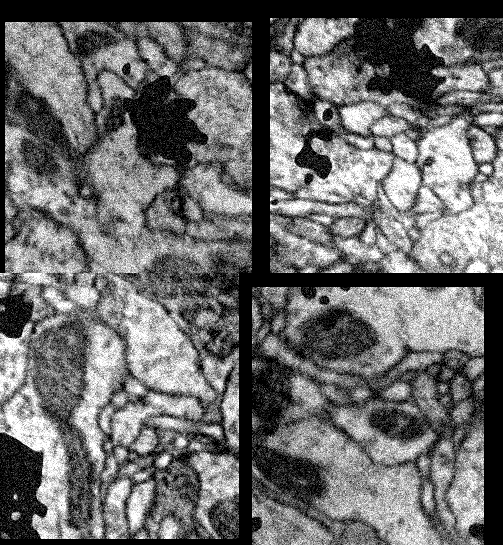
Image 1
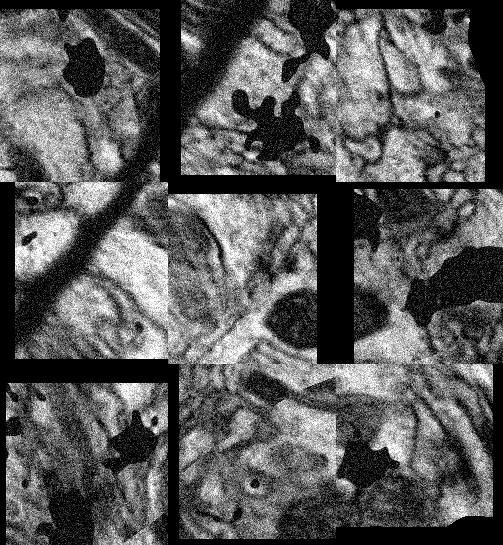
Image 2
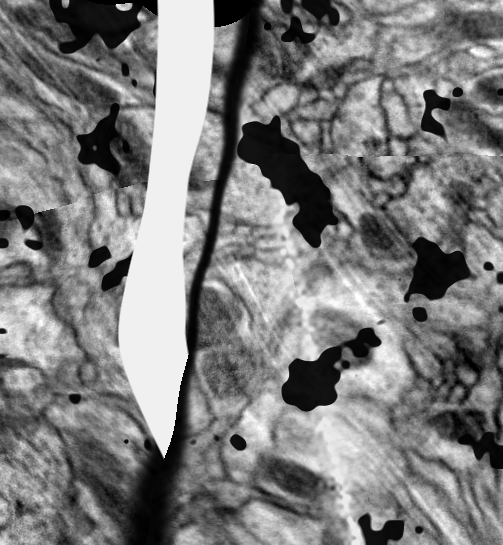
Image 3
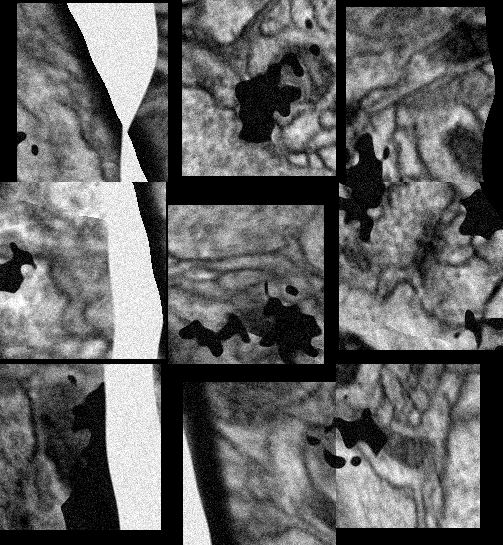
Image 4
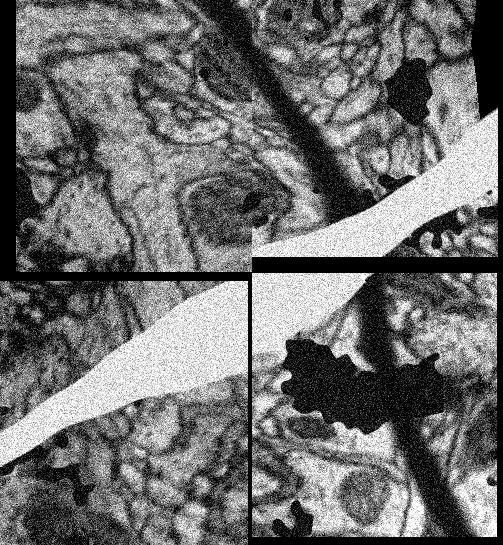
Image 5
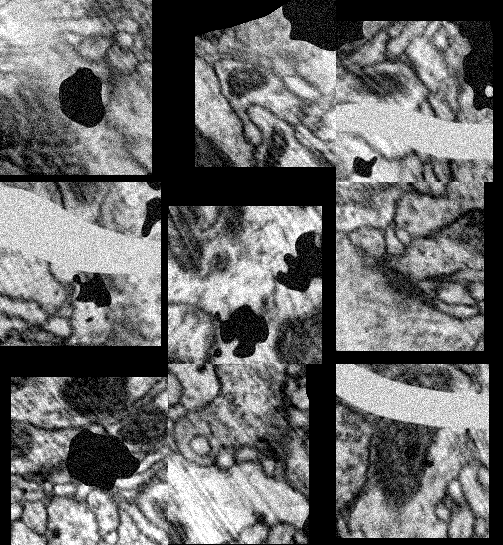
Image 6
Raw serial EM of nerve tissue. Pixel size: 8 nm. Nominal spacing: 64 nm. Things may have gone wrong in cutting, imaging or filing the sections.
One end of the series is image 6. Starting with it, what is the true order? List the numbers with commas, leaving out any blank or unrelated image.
6, 1, 4, 3, 2, 5

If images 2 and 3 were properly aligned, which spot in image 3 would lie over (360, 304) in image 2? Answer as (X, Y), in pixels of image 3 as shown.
(340, 334)

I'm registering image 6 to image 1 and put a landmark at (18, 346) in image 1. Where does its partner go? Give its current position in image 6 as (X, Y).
(358, 450)

